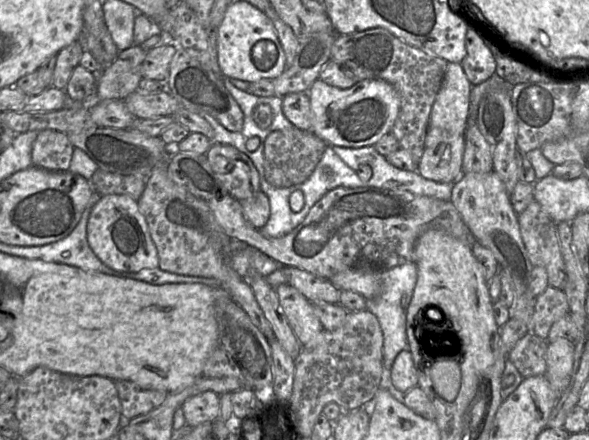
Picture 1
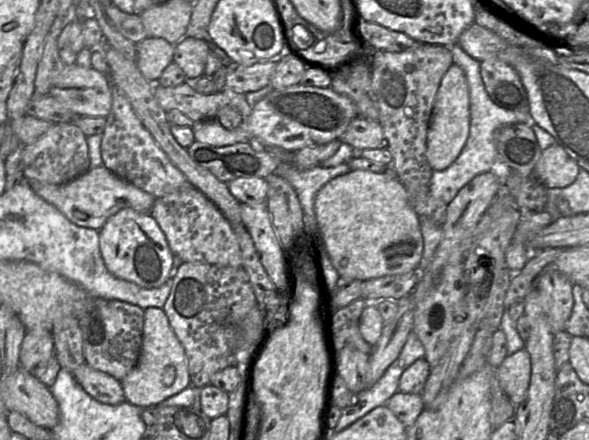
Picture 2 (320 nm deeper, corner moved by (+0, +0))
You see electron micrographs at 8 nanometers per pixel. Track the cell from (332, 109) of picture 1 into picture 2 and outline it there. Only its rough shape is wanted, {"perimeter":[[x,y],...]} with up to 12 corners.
{"perimeter":[[331,87],[272,89],[234,129],[195,122],[215,147],[258,138],[291,152],[339,139],[358,113]]}

